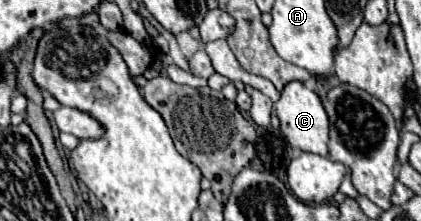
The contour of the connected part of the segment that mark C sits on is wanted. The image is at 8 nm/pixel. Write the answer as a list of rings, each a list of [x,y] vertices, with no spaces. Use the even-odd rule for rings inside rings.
[[[290,82],[286,84],[280,100],[276,102],[276,110],[280,118],[280,130],[290,142],[290,146],[300,148],[304,152],[328,156],[328,116],[316,92],[308,90],[302,82]]]

